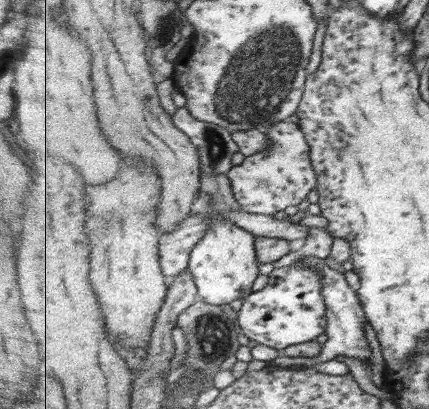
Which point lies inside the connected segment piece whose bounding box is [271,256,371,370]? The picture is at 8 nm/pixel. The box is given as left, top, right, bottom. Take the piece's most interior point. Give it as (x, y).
(346, 316)

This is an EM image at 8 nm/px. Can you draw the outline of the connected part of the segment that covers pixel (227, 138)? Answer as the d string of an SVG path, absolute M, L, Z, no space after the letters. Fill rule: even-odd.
M189 107L177 108L172 118L198 147L202 158L202 172L213 175L230 172L233 168L231 158L235 152L240 152L231 131L195 118Z

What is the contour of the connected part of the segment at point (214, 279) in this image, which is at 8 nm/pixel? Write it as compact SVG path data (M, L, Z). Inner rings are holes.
M200 192L198 198L208 204L202 214L214 216L214 223L192 250L188 270L193 273L200 299L208 304L227 308L234 300L244 302L254 294L253 286L260 276L256 236L231 219L218 217L218 205L212 201L212 193Z

